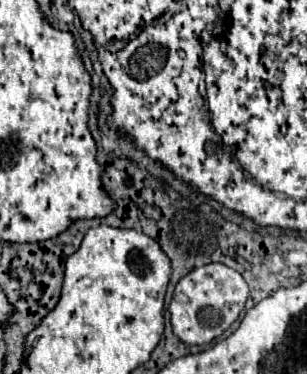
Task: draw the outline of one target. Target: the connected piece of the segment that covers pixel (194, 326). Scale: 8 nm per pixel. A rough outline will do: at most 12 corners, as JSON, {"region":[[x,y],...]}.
{"region":[[224,264],[180,278],[168,308],[188,346],[238,320],[248,284]]}

